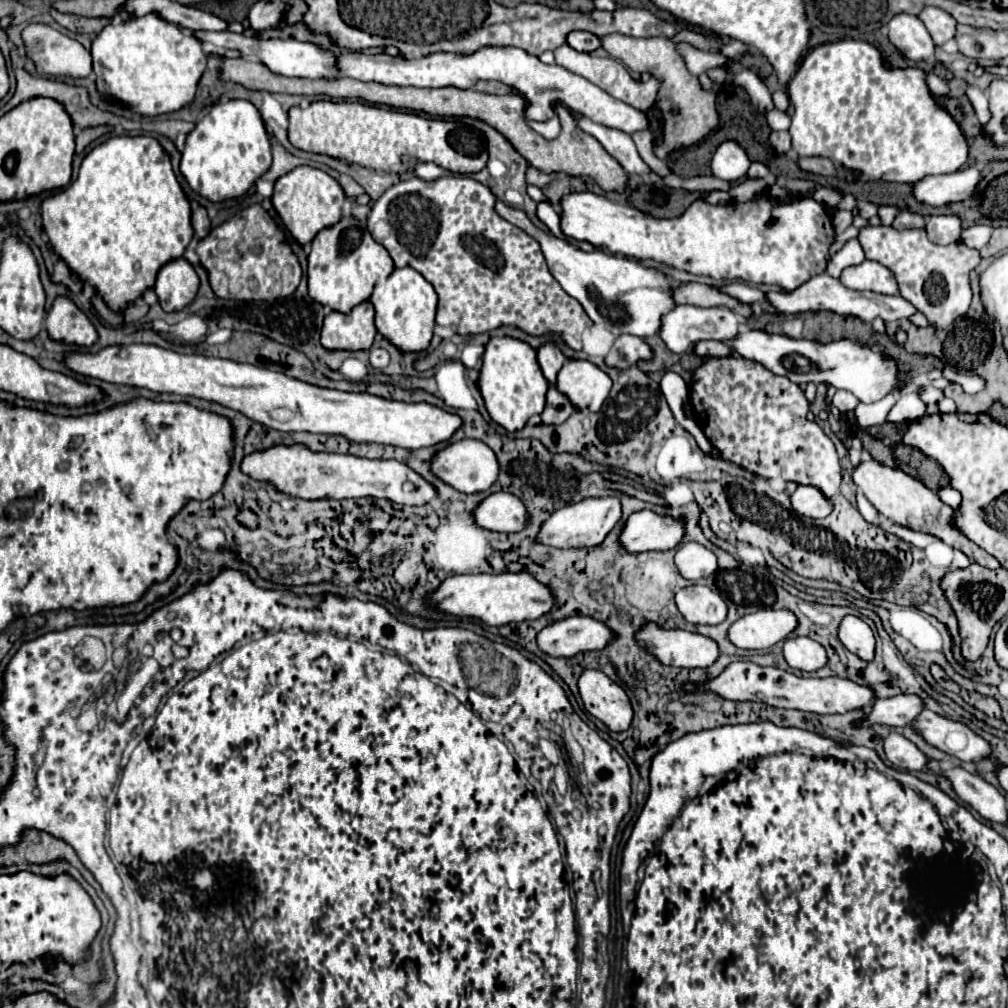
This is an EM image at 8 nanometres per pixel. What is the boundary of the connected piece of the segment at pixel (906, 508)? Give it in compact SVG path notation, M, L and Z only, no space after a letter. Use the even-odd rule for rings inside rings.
M866 460L854 470L854 482L864 492L864 496L872 502L874 508L878 512L882 512L884 516L888 516L890 520L894 520L896 524L908 526L910 530L916 530L916 532L932 534L932 536L940 538L942 542L946 542L948 546L952 546L956 550L962 550L972 562L980 564L980 566L1000 568L1000 562L996 562L996 558L992 558L984 548L976 546L970 538L966 538L964 534L960 534L960 530L956 530L956 526L952 522L954 510L940 500L938 492L928 490L920 480L908 476L902 470L888 468L880 462L876 462L876 460Z

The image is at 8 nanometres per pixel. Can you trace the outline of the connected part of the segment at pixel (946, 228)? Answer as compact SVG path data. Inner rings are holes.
M930 216L926 222L926 232L936 244L952 244L960 240L962 220L956 216Z

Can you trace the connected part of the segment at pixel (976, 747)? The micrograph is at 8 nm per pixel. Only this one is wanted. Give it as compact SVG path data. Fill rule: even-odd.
M924 710L914 726L928 744L960 758L962 762L980 762L992 756L990 742L972 732L964 722L956 722L932 710Z

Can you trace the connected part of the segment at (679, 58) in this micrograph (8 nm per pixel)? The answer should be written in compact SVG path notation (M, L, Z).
M606 34L600 38L602 48L616 60L620 60L632 72L650 72L656 78L662 78L664 84L658 94L658 108L664 114L664 142L656 146L654 152L658 158L666 158L672 150L680 146L692 146L700 142L712 128L718 126L718 112L716 112L716 96L710 90L704 90L700 80L692 76L684 66L684 56L678 52L678 44L666 38L632 38L626 34Z

